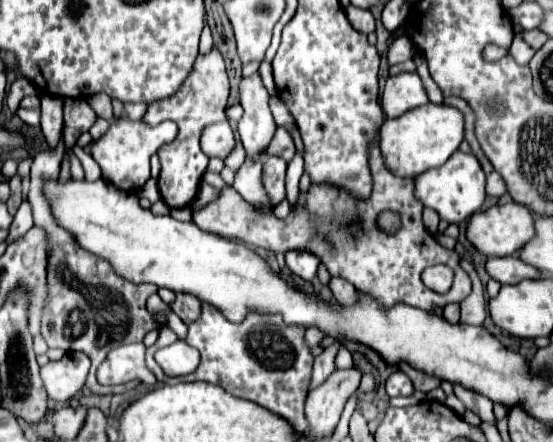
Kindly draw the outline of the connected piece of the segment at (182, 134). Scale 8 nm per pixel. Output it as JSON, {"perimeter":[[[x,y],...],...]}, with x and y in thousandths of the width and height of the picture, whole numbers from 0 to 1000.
{"perimeter":[[[382,106],[378,120],[356,124],[349,143],[349,161],[335,174],[335,188],[327,188],[327,206],[320,215],[309,215],[306,224],[288,224],[266,238],[262,260],[255,274],[271,285],[280,285],[295,274],[313,274],[324,287],[320,310],[295,328],[288,337],[288,364],[291,364],[291,396],[288,396],[288,432],[295,455],[313,473],[313,468],[335,468],[342,464],[360,428],[363,400],[374,382],[378,355],[363,342],[360,314],[363,296],[378,278],[407,274],[407,242],[410,242],[410,219],[414,219],[414,174],[410,156],[403,143],[400,120],[392,106]]]}

